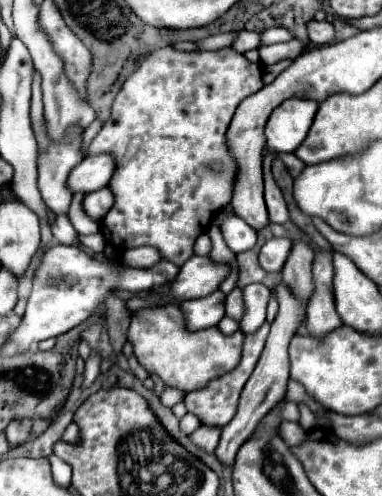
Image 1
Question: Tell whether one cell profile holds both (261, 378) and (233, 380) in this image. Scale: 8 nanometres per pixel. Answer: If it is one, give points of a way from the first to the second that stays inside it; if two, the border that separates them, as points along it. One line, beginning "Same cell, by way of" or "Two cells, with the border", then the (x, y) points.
Two cells, with the border (223, 426), (230, 423), (237, 413), (242, 389), (246, 386), (250, 375), (252, 375), (260, 360), (271, 325)

